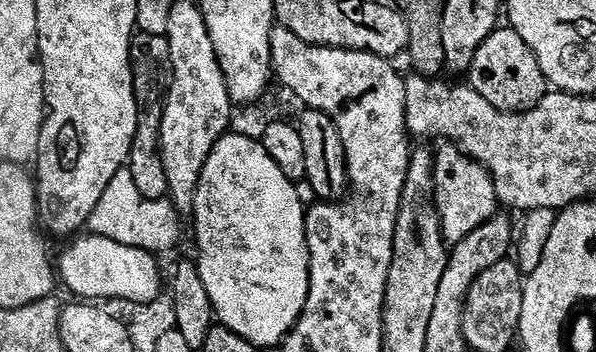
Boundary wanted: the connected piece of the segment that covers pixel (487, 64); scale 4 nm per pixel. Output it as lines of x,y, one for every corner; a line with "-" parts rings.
509,25
500,26
476,51
469,70
469,85
498,111
532,111
549,94
549,84
533,49

